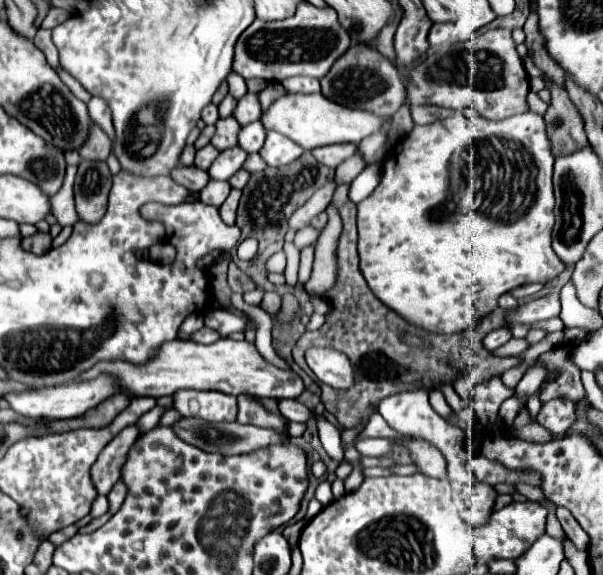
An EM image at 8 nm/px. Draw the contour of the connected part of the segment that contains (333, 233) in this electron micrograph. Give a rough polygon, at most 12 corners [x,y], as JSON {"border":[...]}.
{"border":[[339,209],[315,243],[313,273],[305,291],[325,297],[337,281],[335,247],[341,235]]}

